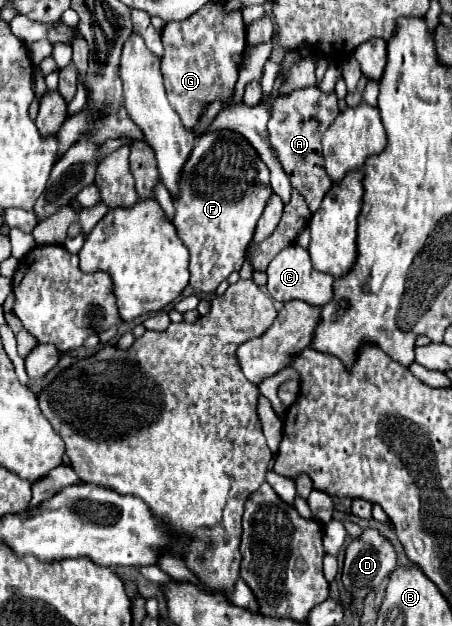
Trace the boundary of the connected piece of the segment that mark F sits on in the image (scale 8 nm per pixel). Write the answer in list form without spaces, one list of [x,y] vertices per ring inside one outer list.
[[[208,132],[208,136],[198,136],[194,150],[190,152],[178,182],[178,196],[172,198],[174,202],[174,220],[172,224],[178,230],[180,240],[190,250],[190,286],[198,292],[214,292],[222,280],[230,276],[230,272],[240,270],[244,264],[244,250],[254,236],[256,222],[264,212],[266,200],[272,194],[268,168],[252,152],[252,144],[244,140],[244,136],[236,136],[236,132]]]

